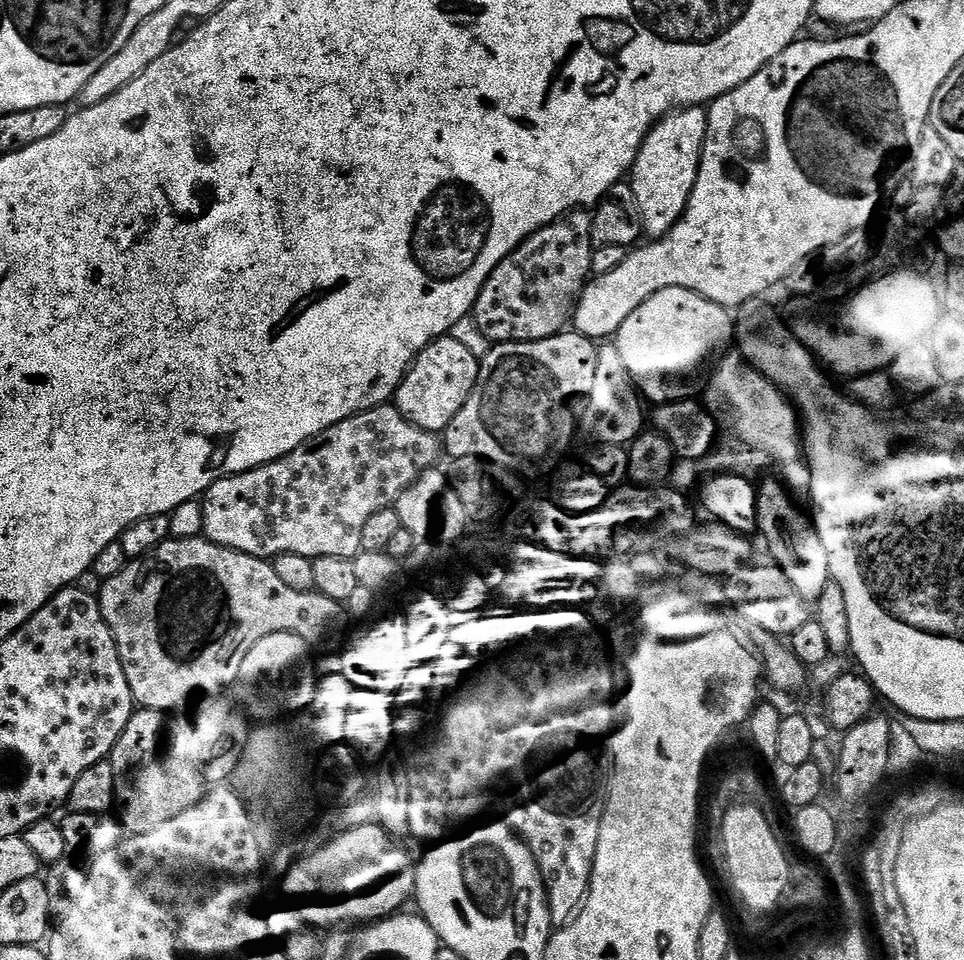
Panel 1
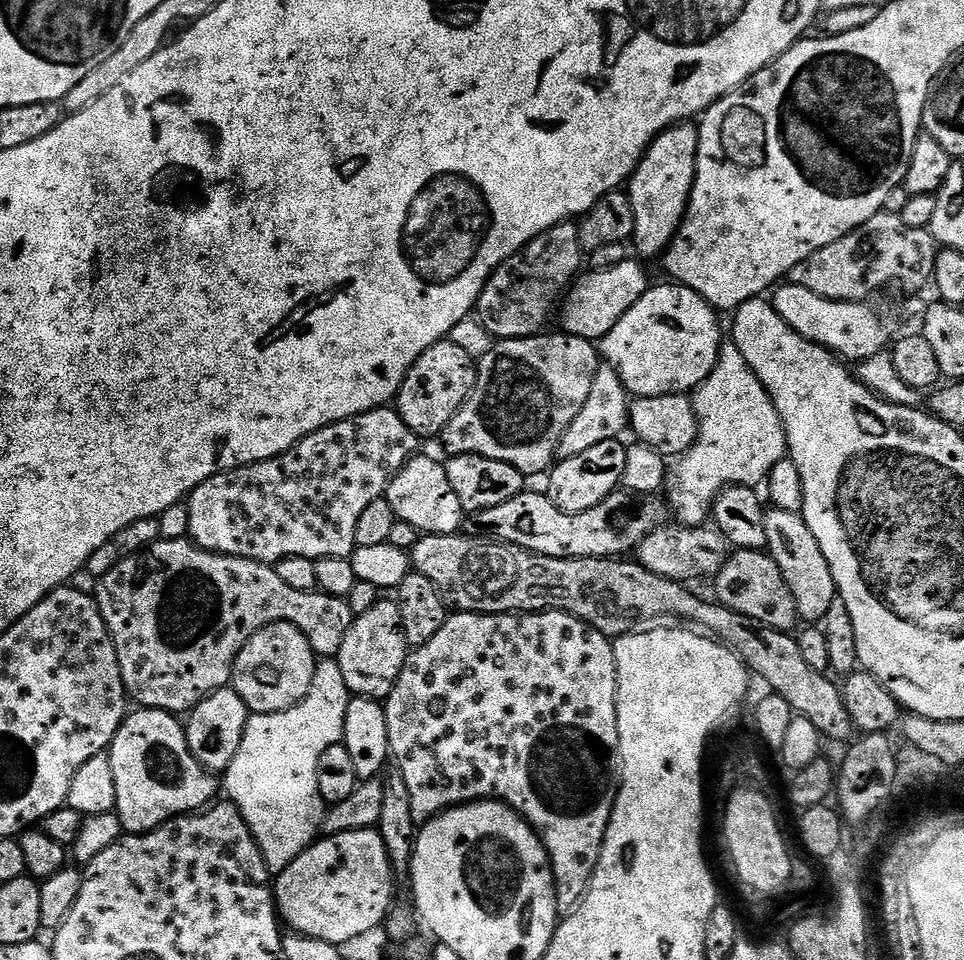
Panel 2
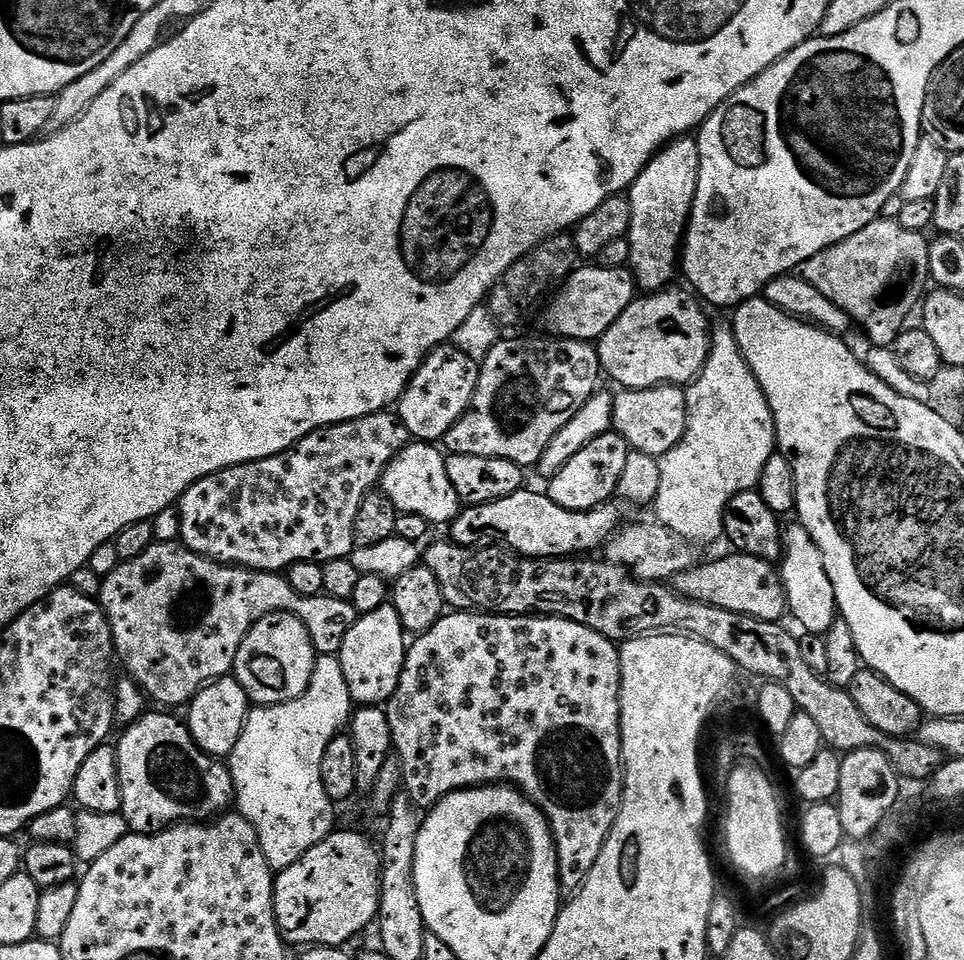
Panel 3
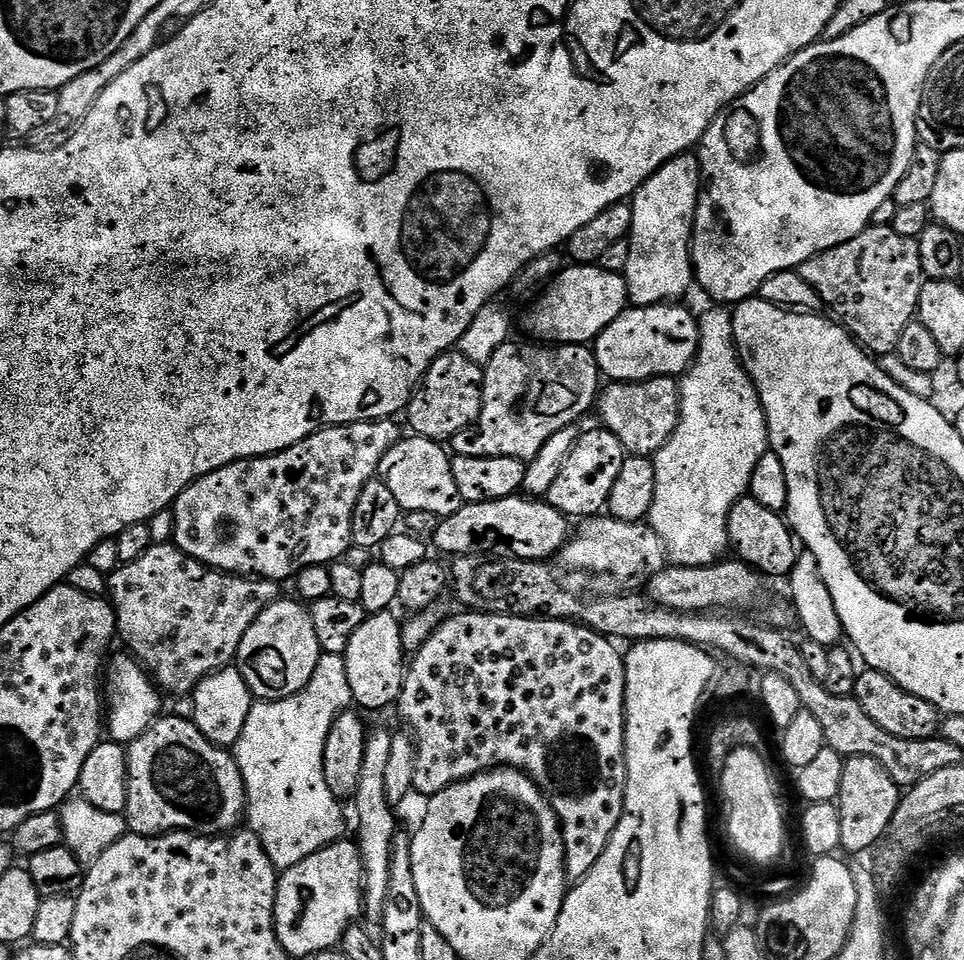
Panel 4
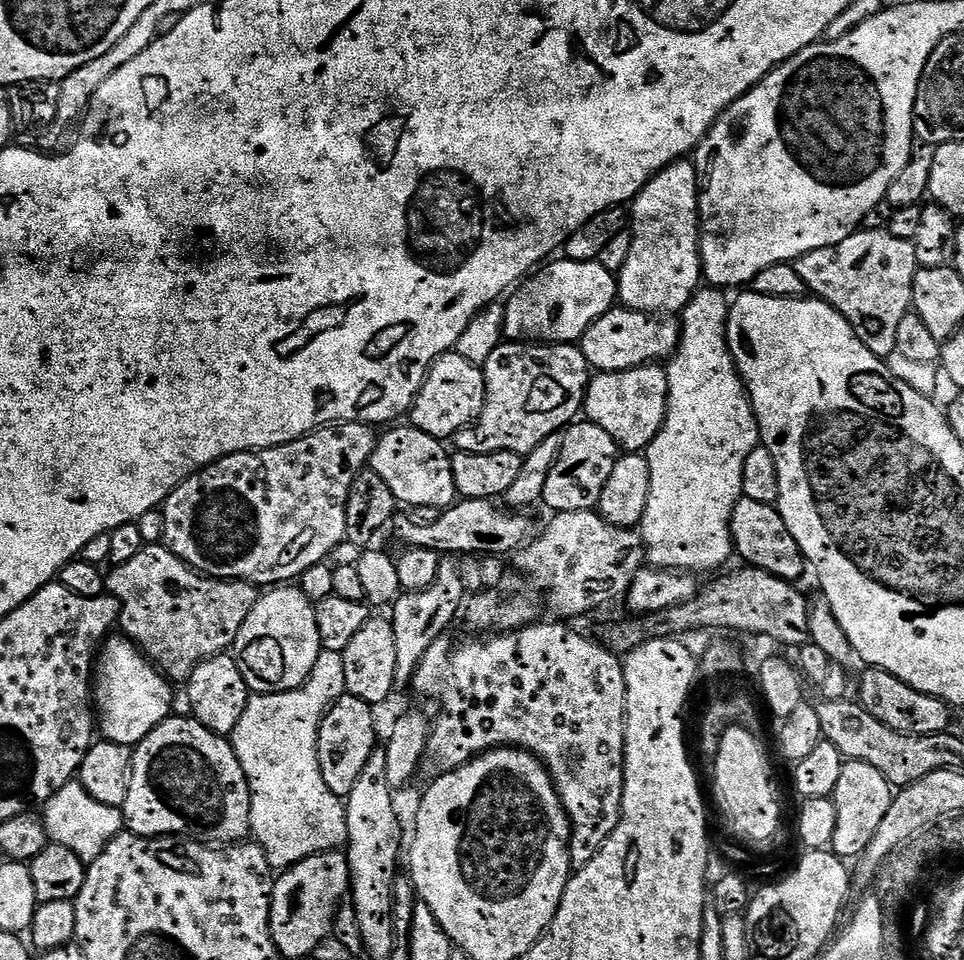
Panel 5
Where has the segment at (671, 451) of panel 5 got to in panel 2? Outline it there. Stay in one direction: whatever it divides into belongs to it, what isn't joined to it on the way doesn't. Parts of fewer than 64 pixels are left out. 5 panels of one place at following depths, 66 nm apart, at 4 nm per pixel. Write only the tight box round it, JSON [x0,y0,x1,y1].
[666,342,788,528]

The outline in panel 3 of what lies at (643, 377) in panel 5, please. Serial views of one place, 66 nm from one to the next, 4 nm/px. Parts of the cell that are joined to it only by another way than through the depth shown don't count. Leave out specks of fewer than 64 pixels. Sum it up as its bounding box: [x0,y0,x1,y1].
[612,384,686,458]

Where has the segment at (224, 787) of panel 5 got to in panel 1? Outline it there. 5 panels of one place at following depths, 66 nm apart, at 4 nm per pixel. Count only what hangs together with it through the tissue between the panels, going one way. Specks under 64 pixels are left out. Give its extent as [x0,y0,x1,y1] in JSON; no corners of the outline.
[110,710,206,836]

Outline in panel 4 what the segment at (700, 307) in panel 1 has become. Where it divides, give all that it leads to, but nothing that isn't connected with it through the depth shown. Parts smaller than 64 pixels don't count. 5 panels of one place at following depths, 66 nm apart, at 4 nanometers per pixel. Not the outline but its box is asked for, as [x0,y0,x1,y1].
[594,302,700,384]

